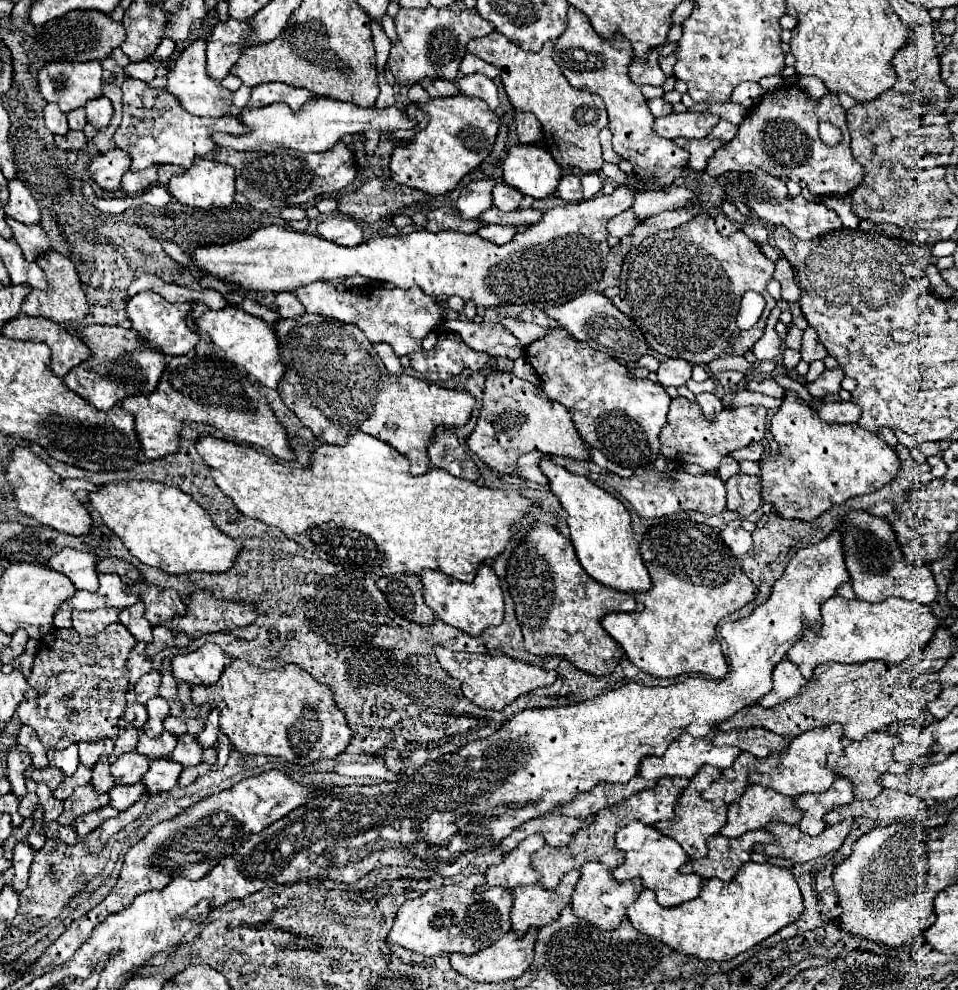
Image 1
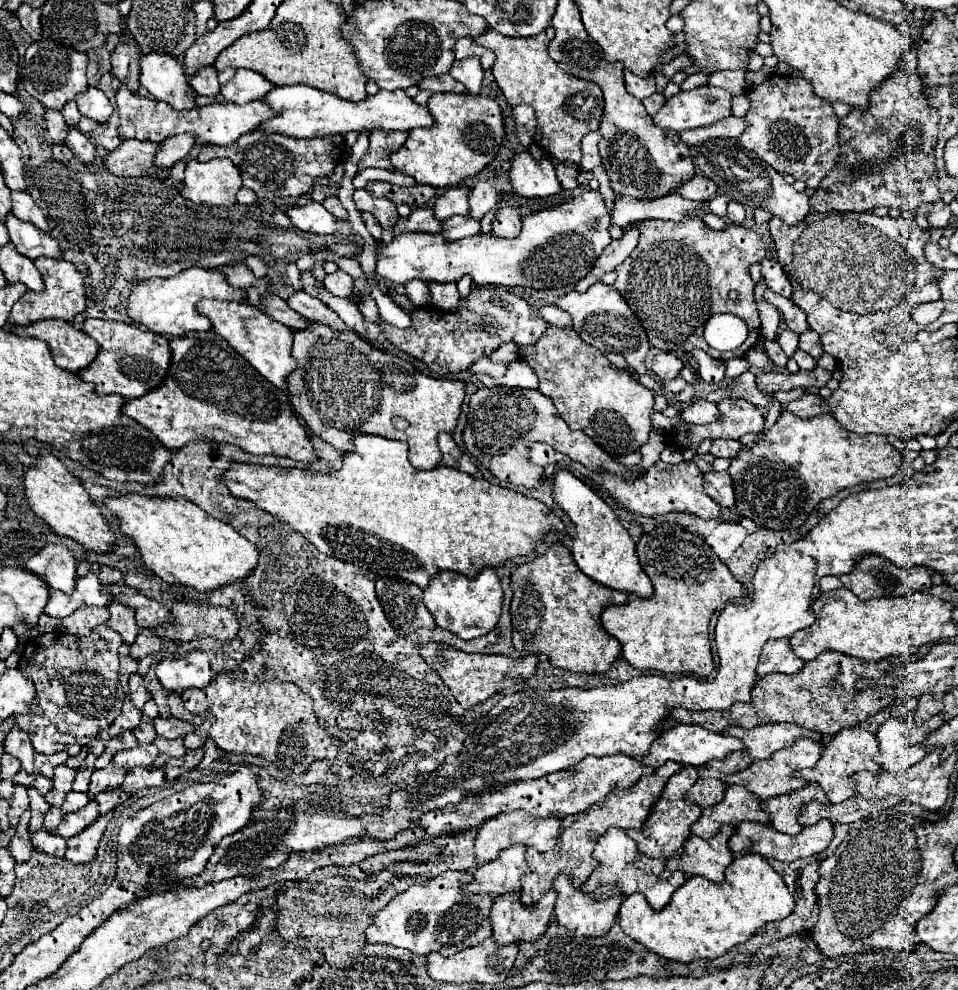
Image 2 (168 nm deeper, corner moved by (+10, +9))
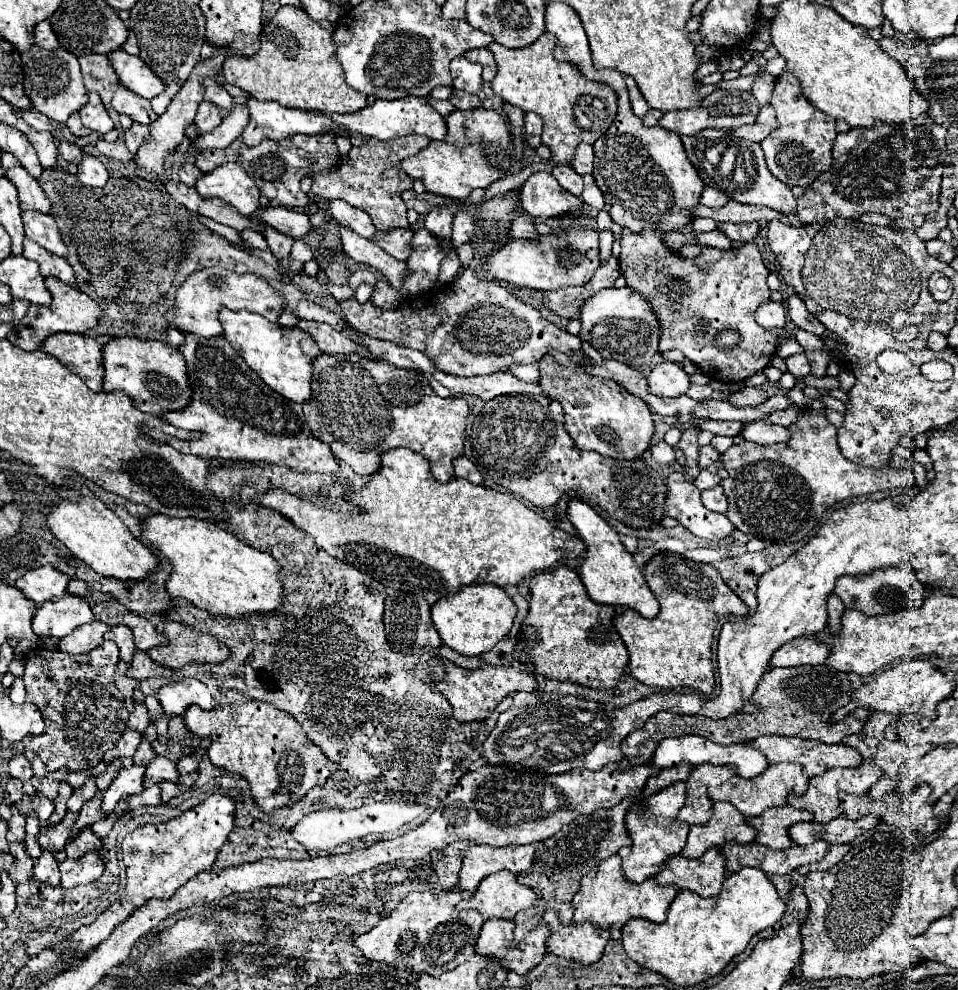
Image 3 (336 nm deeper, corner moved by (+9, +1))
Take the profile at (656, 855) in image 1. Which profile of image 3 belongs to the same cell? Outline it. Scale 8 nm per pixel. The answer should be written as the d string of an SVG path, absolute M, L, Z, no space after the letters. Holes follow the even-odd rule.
M618 855L602 861L594 879L582 881L578 893L572 899L574 907L574 923L590 921L596 927L622 929L630 919L648 919L648 921L666 921L666 909L676 897L676 887L658 885L654 879L646 879L644 883L628 883L622 877L620 869L622 861Z

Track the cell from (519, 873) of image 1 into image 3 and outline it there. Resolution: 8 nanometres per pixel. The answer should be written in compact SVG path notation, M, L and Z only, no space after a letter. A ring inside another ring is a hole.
M498 871L498 873L488 875L484 881L480 881L472 899L460 901L456 909L460 909L460 911L462 909L476 909L484 919L512 919L518 911L524 911L524 909L532 907L534 903L536 903L536 893L530 887L520 885L510 871Z

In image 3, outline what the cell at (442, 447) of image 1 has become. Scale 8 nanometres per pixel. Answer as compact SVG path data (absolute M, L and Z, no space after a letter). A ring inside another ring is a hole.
M464 455L454 461L454 471L456 471L456 477L468 479L470 483L476 483L476 485L478 485L478 483L484 483L484 479L482 479L480 471L476 469L476 465L474 465L470 459L466 459Z

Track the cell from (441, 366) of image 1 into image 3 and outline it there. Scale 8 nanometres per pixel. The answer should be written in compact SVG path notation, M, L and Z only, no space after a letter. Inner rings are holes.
M462 269L458 277L448 285L436 287L414 299L404 299L396 309L380 309L372 301L358 303L356 297L340 301L340 307L346 321L356 331L374 339L392 341L400 347L412 347L424 353L428 359L432 359L436 369L440 369L442 373L450 373L458 377L508 371L508 367L514 363L536 363L542 357L550 355L560 367L568 367L568 369L582 367L586 369L586 373L594 377L618 381L632 395L644 399L654 413L674 415L678 417L680 423L696 421L696 419L728 419L728 421L752 423L758 419L766 419L766 415L776 409L796 407L794 401L790 401L782 393L776 393L762 405L748 409L732 407L728 401L716 401L716 399L700 403L690 399L688 395L680 395L676 399L654 397L648 391L646 377L642 373L630 369L628 365L616 359L604 359L602 363L592 361L582 353L582 343L576 335L558 329L554 323L546 321L540 315L540 311L522 303L510 291L500 287L496 281L486 281L478 277L472 269Z

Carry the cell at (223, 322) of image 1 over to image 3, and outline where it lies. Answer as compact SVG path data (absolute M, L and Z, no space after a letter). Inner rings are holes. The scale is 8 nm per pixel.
M220 311L220 323L224 327L226 341L240 353L240 357L248 363L252 371L276 393L282 397L306 403L312 397L312 359L322 355L316 341L298 329L298 343L296 343L296 327L282 327L280 323L272 323L258 313L252 311Z

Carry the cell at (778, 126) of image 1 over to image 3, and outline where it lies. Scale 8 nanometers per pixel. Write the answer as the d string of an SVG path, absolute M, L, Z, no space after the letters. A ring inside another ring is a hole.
M788 71L778 77L770 105L776 109L780 127L760 143L766 155L768 169L776 179L786 183L788 187L808 187L820 173L828 171L832 165L830 149L836 139L836 121L804 99L798 79L794 75L788 75Z

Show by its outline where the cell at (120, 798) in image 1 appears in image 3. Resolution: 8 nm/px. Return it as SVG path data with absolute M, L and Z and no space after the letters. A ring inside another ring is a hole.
M108 817L108 819L102 819L102 821L98 821L98 823L96 823L96 825L92 825L90 829L92 829L92 833L94 833L96 837L104 839L104 837L108 837L108 833L110 833L112 825L114 825L114 821Z

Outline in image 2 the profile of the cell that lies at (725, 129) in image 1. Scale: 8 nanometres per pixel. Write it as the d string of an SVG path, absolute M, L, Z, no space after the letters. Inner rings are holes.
M745 95L733 97L733 101L731 101L731 113L735 117L743 117L743 113L747 113L747 109L749 109L749 101L747 101Z

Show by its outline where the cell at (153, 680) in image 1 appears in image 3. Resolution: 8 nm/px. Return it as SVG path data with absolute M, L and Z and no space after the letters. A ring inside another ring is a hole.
M138 701L138 703L136 703L136 709L130 713L130 719L126 721L126 725L128 725L128 729L132 729L132 731L144 733L144 729L148 727L148 723L150 723L148 709L146 709L146 705L144 705L142 701Z

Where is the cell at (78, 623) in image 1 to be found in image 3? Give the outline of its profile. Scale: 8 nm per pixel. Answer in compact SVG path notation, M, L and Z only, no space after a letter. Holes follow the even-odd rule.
M92 621L92 623L80 625L70 635L60 639L58 649L62 653L68 653L68 655L84 655L84 653L96 649L98 645L102 645L102 635L108 629L110 627L104 625L102 621Z

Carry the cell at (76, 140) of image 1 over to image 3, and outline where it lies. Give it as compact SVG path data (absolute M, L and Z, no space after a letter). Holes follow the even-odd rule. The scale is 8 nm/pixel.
M84 155L78 167L78 179L88 187L104 187L108 181L108 171L100 159L92 155Z

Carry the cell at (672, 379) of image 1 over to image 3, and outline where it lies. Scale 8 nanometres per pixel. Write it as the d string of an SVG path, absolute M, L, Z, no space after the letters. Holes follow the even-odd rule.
M658 363L648 377L648 391L658 397L678 397L690 387L690 379L678 363Z

